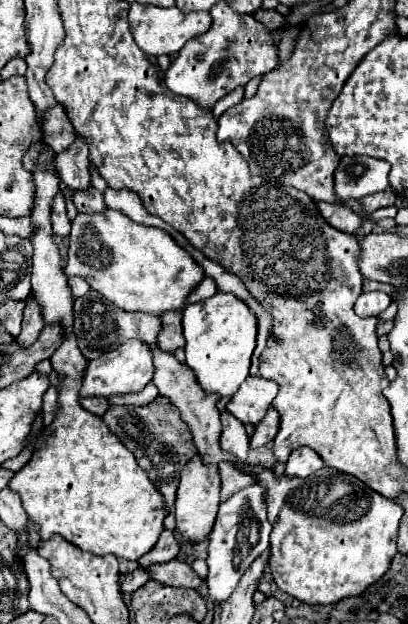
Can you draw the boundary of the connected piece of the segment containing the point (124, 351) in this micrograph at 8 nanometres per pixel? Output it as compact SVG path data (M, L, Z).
M126 341L114 351L104 353L98 359L92 359L86 377L82 381L80 397L112 397L112 395L128 395L142 391L154 377L154 363L150 357L150 349L142 341Z

